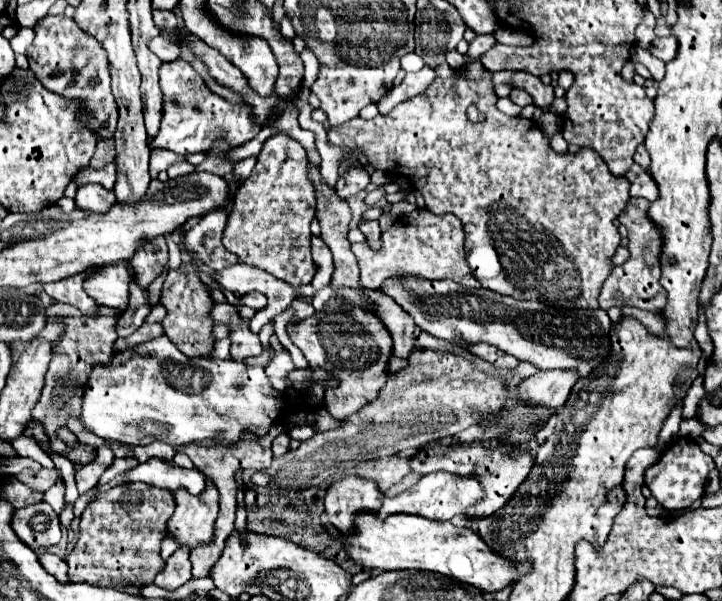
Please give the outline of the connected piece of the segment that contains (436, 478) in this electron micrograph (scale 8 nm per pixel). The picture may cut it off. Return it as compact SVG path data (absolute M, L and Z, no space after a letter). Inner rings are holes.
M431 472L423 476L413 488L397 494L395 498L383 498L383 506L377 510L381 518L387 518L389 514L405 512L405 514L417 514L431 520L451 520L457 514L467 514L467 510L475 504L479 504L485 498L483 486L473 476L459 476L451 472Z

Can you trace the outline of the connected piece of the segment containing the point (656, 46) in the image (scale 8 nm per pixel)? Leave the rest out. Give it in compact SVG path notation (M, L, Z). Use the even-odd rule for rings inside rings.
M673 36L667 38L655 38L651 44L651 54L657 56L663 62L669 62L673 58L673 50L677 50L677 42L673 42Z

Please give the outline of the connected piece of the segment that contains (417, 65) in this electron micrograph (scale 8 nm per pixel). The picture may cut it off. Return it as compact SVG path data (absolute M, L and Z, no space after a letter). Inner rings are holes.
M409 53L400 58L401 68L406 72L417 72L424 66L424 61L421 56L415 53Z

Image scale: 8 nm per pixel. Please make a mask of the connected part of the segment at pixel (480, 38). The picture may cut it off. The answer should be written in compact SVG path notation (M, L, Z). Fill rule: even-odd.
M477 34L477 38L469 44L467 54L469 54L469 56L473 56L473 60L477 60L483 52L487 52L489 48L493 48L495 44L497 44L495 34Z

